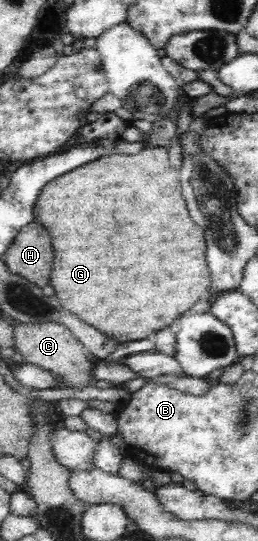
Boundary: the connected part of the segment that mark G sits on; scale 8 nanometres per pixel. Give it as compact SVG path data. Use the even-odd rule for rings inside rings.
M148 146L136 155L112 153L110 156L104 155L86 163L86 165L76 167L76 169L53 179L42 188L33 212L35 213L35 220L41 223L52 237L56 259L54 259L54 271L51 272L50 285L56 291L55 297L66 310L76 314L79 319L82 319L82 322L102 331L102 334L106 335L107 338L116 339L120 343L147 339L148 335L170 326L174 320L183 315L184 311L190 311L202 297L208 295L208 288L211 285L211 272L206 263L204 231L190 219L190 215L186 211L186 201L184 201L184 195L182 195L182 183L178 181L178 171L168 161L168 149L165 147ZM192 265L194 265L194 275L164 275L164 273L172 273L172 269L176 269L180 273L192 273Z

